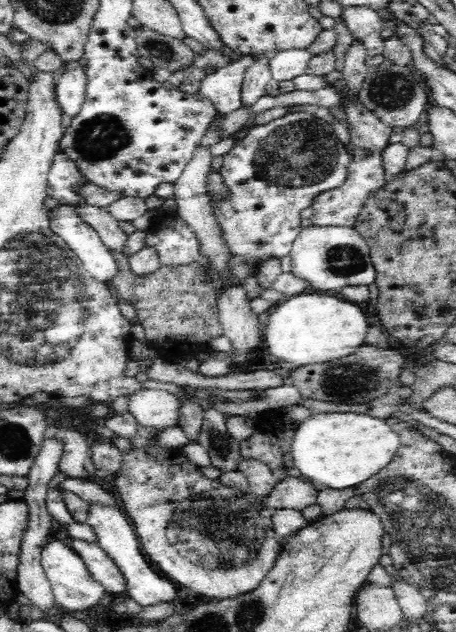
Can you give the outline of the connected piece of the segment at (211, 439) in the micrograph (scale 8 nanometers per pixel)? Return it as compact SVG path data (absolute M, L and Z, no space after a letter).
M213 407L206 408L202 430L196 442L208 452L211 466L221 471L235 471L238 470L238 462L243 456L240 452L240 441L228 432L225 416L226 414Z

